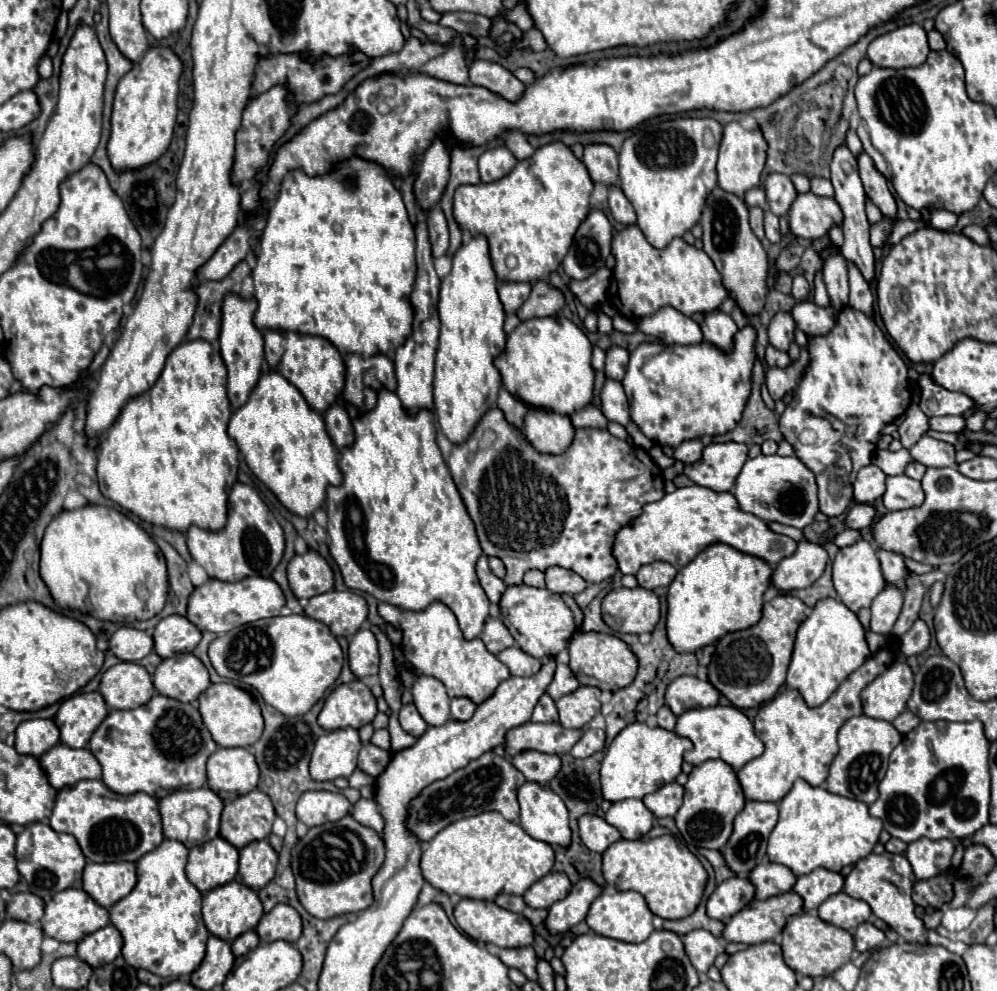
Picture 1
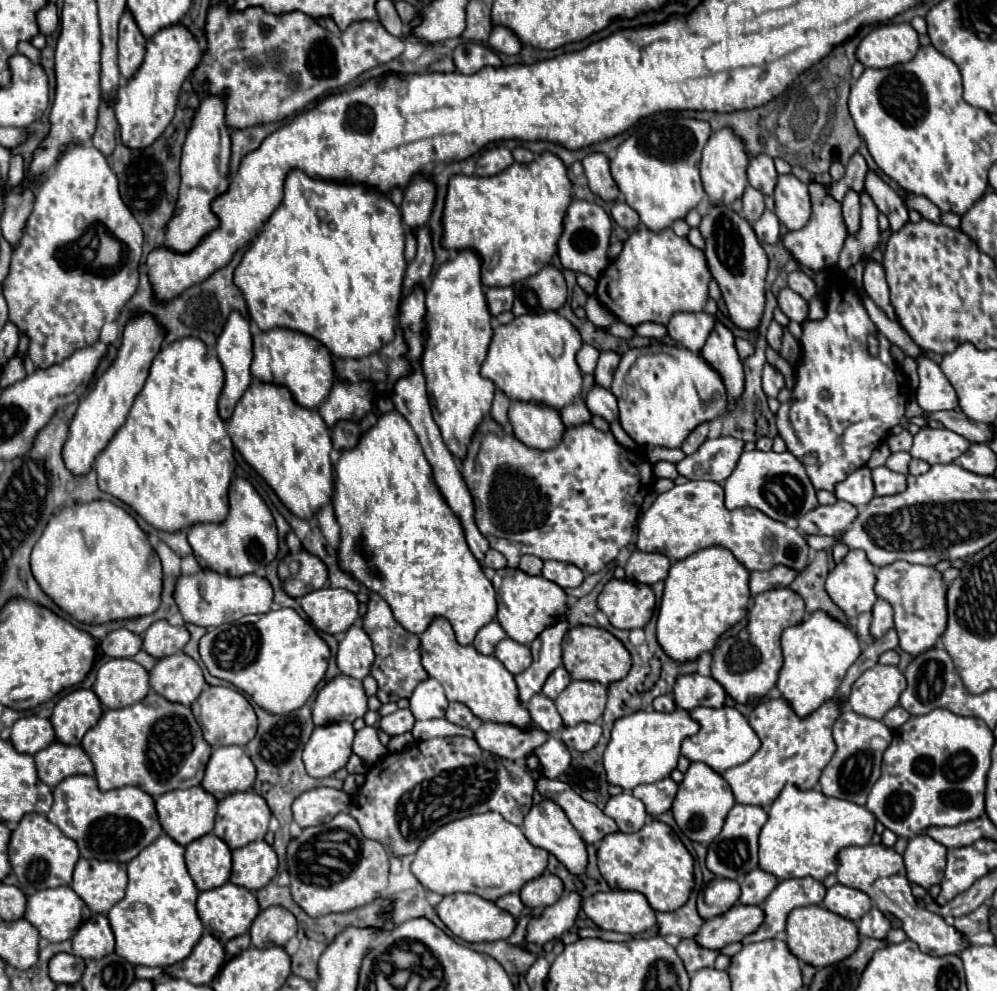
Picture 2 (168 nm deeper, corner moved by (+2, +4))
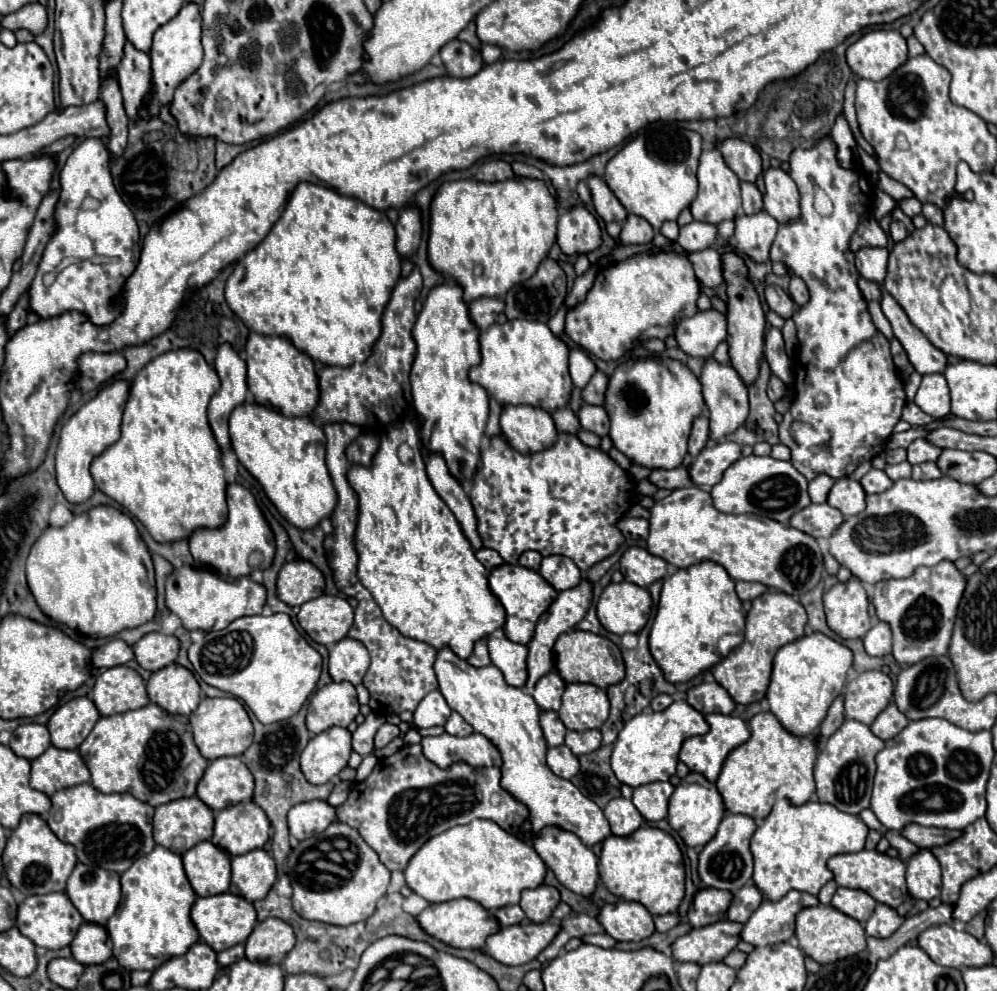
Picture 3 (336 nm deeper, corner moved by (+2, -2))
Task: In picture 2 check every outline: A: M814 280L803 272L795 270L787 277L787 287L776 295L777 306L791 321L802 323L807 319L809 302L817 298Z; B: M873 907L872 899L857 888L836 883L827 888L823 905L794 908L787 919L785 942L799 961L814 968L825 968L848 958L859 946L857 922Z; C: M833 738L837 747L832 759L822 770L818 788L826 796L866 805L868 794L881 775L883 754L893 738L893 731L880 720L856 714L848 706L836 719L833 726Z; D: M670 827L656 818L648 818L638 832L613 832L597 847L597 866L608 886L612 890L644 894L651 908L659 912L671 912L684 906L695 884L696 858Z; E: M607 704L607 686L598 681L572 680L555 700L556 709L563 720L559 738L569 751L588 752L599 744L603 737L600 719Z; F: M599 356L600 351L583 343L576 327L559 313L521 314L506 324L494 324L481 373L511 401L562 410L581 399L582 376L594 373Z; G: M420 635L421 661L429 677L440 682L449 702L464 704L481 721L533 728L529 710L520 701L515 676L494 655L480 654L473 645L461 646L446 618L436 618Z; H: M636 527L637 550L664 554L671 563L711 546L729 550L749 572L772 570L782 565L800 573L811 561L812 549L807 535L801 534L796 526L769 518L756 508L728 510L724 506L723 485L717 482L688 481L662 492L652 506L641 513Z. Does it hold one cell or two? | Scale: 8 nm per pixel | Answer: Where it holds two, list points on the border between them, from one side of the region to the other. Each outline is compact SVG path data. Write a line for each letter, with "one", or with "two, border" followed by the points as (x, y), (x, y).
A: two, border (787, 287), (790, 287), (808, 302)
B: two, border (822, 905), (839, 914), (856, 923)
C: one
D: one
E: two, border (599, 722), (582, 721), (575, 725), (564, 726)
F: two, border (583, 343), (575, 353), (575, 361), (582, 375)
G: one
H: one

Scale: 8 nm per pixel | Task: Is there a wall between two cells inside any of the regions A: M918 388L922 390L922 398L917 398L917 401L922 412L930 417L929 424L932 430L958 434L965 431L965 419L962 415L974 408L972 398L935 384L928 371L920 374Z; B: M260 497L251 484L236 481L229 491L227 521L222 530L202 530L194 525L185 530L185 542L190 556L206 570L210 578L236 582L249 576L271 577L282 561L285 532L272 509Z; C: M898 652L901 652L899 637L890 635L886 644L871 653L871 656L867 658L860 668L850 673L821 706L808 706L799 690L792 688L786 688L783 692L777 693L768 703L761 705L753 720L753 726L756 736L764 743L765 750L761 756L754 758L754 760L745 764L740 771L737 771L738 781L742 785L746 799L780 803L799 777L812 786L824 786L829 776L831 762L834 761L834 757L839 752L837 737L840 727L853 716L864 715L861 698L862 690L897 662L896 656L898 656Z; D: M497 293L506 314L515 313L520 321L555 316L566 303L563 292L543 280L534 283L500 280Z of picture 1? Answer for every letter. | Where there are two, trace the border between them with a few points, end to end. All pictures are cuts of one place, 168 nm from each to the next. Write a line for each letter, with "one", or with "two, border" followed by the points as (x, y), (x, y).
A: two, border (961, 415), (949, 414), (930, 417)
B: one
C: one
D: two, border (533, 283), (531, 285), (531, 292), (515, 310), (515, 313)

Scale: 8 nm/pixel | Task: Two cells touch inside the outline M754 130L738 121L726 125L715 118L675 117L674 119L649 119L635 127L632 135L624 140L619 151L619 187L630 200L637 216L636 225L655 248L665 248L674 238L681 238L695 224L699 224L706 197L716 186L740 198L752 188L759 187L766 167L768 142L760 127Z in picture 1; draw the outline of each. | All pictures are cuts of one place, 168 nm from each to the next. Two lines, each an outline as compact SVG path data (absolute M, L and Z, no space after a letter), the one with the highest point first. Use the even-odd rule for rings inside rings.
M675 117L674 119L663 119L663 118L655 118L649 119L643 123L641 123L638 127L635 127L632 131L632 135L628 136L624 140L624 145L622 145L622 149L619 151L619 187L622 189L622 192L626 195L626 198L630 200L632 207L634 207L634 211L637 216L636 225L640 230L642 230L642 234L646 237L646 240L649 244L654 246L655 248L665 248L668 246L669 242L672 242L674 238L681 238L685 232L688 232L695 224L699 224L699 220L701 220L702 211L705 207L706 197L716 186L717 182L717 159L719 148L721 146L721 141L723 137L723 124L717 122L715 118L708 117Z
M738 121L723 125L723 137L717 159L717 182L721 190L736 194L740 198L752 188L759 187L766 167L768 156L768 142L760 127L754 125L754 130L744 130L746 127Z

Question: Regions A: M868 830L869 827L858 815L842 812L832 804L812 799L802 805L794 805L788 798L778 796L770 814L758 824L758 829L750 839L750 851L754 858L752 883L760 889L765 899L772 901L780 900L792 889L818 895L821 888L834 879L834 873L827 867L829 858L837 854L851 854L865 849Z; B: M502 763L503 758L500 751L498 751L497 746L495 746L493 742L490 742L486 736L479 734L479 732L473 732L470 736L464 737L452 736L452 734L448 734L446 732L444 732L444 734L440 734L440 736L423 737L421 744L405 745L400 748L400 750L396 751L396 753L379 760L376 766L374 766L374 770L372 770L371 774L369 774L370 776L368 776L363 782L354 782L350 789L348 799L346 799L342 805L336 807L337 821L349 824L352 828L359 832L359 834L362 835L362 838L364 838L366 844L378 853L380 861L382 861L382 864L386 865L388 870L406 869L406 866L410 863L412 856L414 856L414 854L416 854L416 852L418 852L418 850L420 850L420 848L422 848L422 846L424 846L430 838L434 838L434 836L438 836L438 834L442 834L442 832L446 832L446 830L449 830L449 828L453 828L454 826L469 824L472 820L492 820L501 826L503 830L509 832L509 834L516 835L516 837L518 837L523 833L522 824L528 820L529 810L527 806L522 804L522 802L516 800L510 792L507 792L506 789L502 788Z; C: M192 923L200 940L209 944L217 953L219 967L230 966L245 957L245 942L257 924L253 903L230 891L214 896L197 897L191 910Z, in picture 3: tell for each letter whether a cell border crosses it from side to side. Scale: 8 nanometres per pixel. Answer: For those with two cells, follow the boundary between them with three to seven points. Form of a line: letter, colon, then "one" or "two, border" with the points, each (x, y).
A: one
B: two, border (421, 744), (422, 752), (441, 767), (447, 767), (457, 759), (476, 767), (500, 767)
C: two, border (244, 943), (236, 943), (216, 952)

